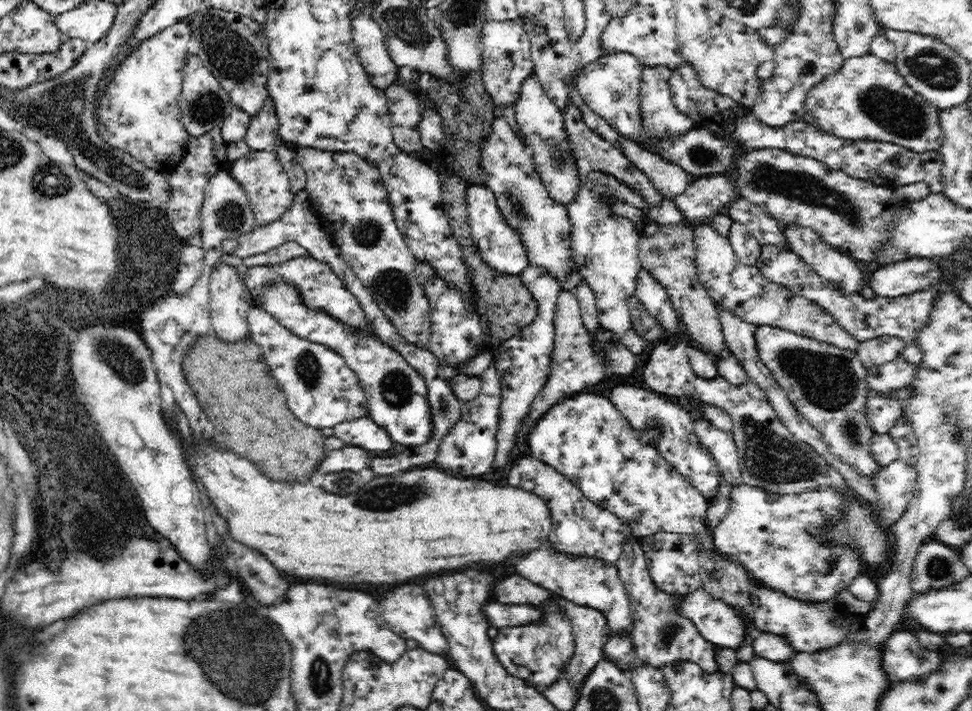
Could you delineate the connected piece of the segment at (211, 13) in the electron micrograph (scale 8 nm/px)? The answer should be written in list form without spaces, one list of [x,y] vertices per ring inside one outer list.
[[[204,6],[192,15],[189,26],[192,37],[198,40],[202,65],[208,67],[226,89],[235,108],[254,116],[269,97],[266,82],[270,71],[270,42],[264,24],[238,11]]]

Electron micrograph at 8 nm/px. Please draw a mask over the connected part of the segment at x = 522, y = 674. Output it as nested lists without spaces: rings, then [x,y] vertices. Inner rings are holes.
[[[555,600],[534,607],[542,611],[542,620],[530,625],[499,629],[494,638],[494,653],[510,675],[529,680],[537,688],[548,688],[563,675],[564,666],[574,654],[576,641],[567,612]]]

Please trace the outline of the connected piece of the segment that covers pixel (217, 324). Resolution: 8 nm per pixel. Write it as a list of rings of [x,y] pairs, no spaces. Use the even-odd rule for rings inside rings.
[[[222,264],[211,270],[209,277],[209,288],[211,295],[210,316],[212,317],[213,333],[216,336],[230,341],[238,341],[248,337],[248,311],[253,306],[253,296],[250,295],[242,274],[236,268]]]

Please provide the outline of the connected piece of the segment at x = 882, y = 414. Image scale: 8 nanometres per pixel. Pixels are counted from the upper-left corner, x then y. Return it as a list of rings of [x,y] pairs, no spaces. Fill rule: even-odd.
[[[871,395],[866,400],[866,412],[869,416],[869,424],[876,434],[888,434],[896,420],[902,418],[903,411],[898,399]]]

